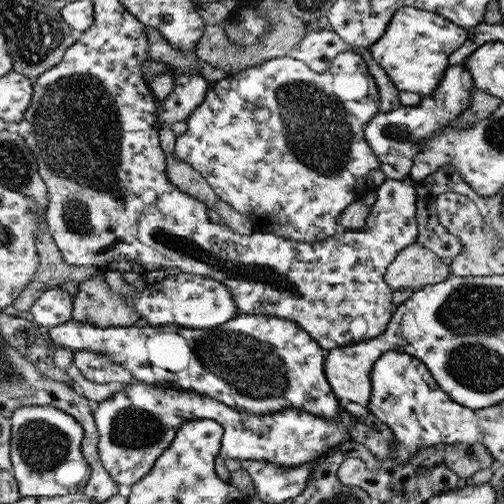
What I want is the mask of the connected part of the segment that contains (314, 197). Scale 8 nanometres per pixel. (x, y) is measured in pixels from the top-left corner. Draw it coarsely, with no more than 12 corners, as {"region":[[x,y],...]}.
{"region":[[366,60],[211,83],[174,142],[256,232],[336,234],[385,180]]}

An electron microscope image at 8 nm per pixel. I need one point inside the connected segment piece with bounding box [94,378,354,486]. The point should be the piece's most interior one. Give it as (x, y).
(136, 426)

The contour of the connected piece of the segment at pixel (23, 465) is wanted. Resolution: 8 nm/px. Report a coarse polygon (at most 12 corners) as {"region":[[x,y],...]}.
{"region":[[54,406],[12,413],[22,497],[76,494],[91,478],[84,428]]}

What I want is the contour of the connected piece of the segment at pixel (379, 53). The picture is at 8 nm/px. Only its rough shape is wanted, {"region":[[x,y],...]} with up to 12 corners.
{"region":[[395,13],[369,51],[400,92],[431,95],[469,36],[438,13]]}

